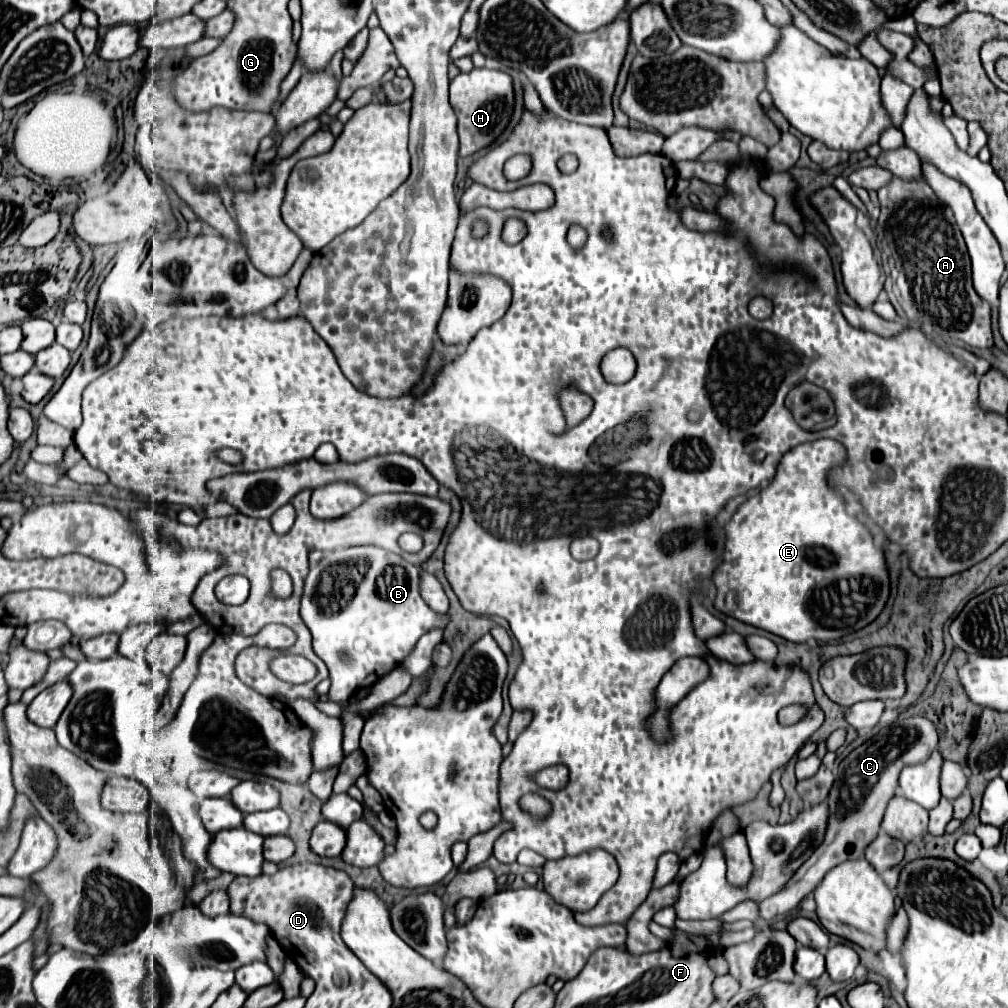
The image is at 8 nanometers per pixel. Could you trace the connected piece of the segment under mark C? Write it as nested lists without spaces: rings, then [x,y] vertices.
[[[922,716],[912,718],[898,718],[894,724],[880,728],[868,742],[852,750],[838,768],[838,778],[826,798],[828,804],[828,826],[822,844],[814,850],[814,854],[794,872],[794,876],[786,882],[782,890],[774,896],[758,902],[758,918],[760,920],[774,920],[790,910],[794,910],[806,894],[810,894],[818,882],[824,878],[826,870],[864,856],[864,848],[870,840],[876,838],[880,832],[880,822],[886,810],[888,800],[896,794],[898,774],[900,770],[910,764],[926,762],[926,758],[936,750],[938,734],[930,720]]]

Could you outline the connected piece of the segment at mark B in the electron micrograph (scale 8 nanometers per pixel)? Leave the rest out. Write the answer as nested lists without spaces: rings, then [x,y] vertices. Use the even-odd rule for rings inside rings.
[[[354,546],[328,552],[318,564],[310,566],[300,598],[300,616],[312,632],[314,652],[324,660],[330,670],[330,702],[348,702],[358,690],[372,686],[386,676],[396,664],[400,664],[414,648],[418,638],[436,626],[446,626],[448,618],[438,616],[420,596],[420,568],[406,562],[394,552],[386,552],[378,546]],[[340,582],[358,582],[354,594],[340,608]]]

